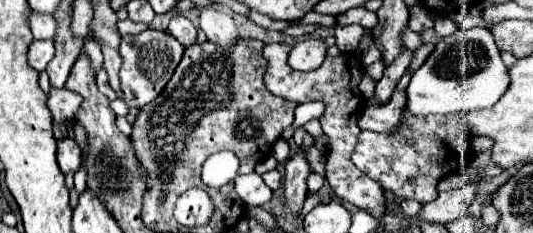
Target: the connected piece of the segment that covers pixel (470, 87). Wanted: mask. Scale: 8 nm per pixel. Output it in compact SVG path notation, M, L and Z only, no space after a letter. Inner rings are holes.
M487 28L457 30L441 38L435 50L427 56L425 64L411 74L407 86L407 112L413 116L429 114L457 114L481 108L491 108L507 90L509 74L501 62L499 48Z

